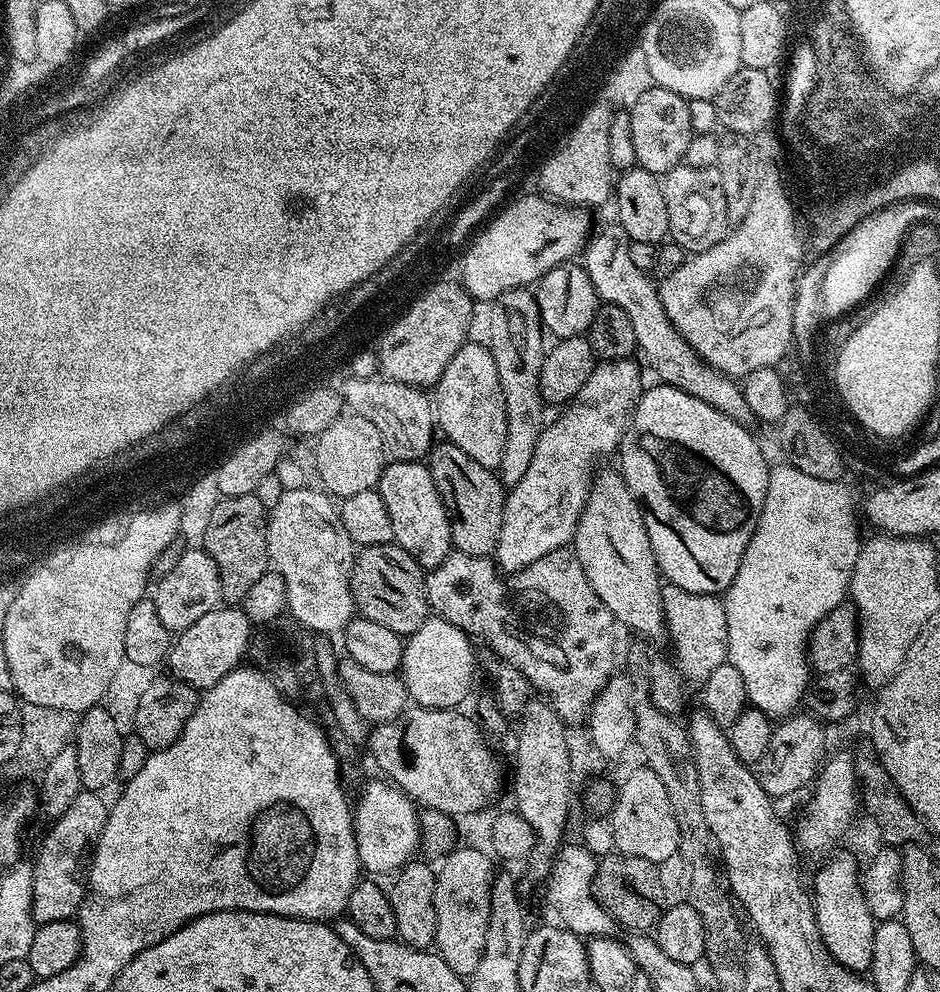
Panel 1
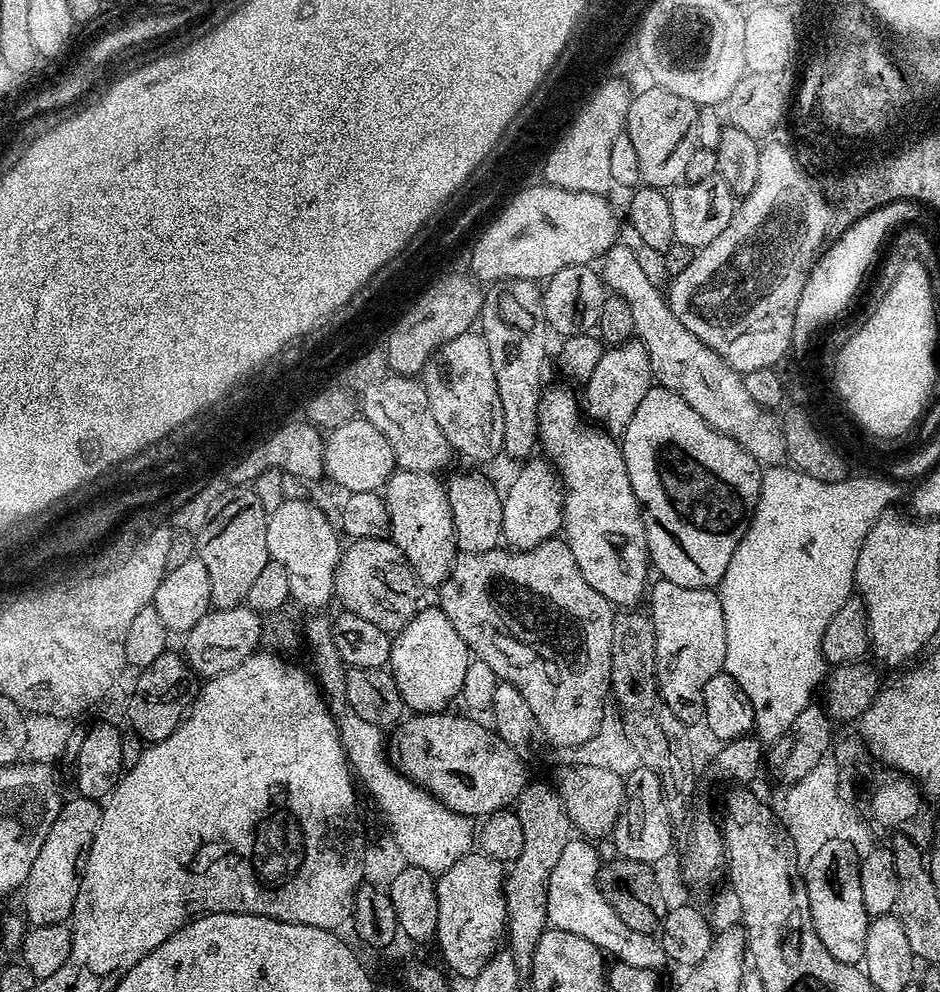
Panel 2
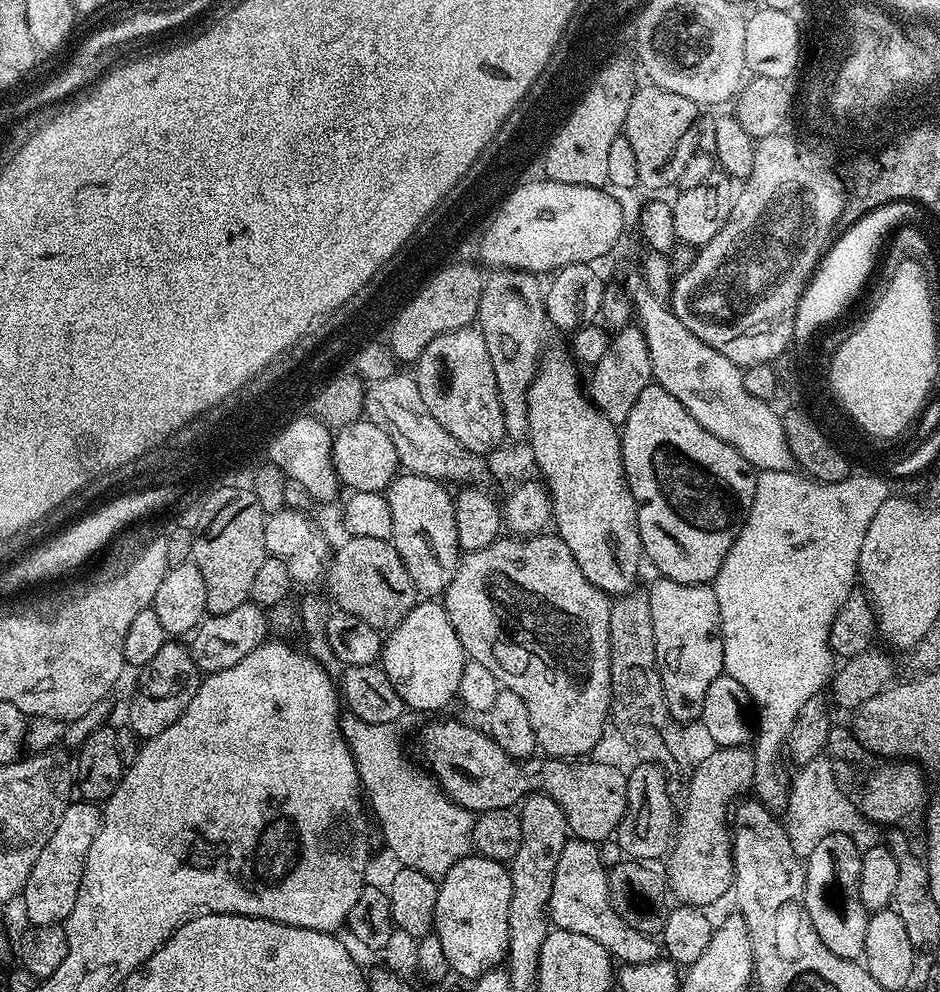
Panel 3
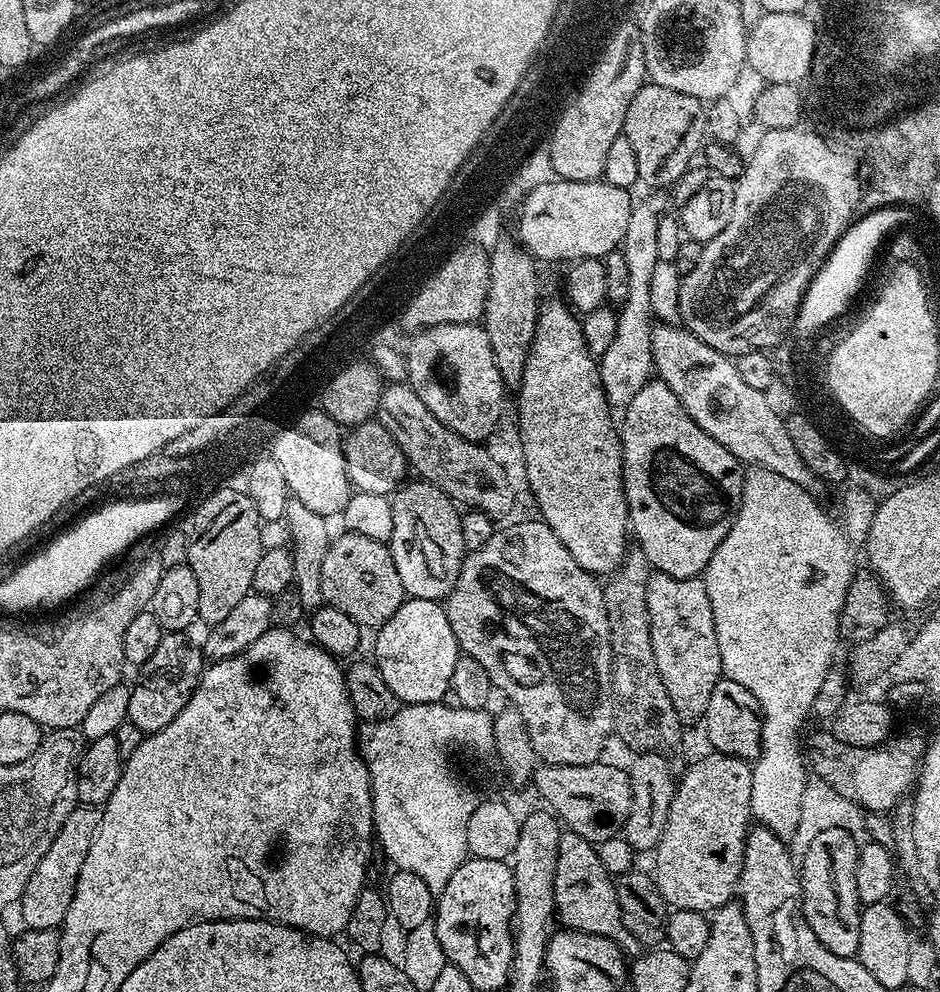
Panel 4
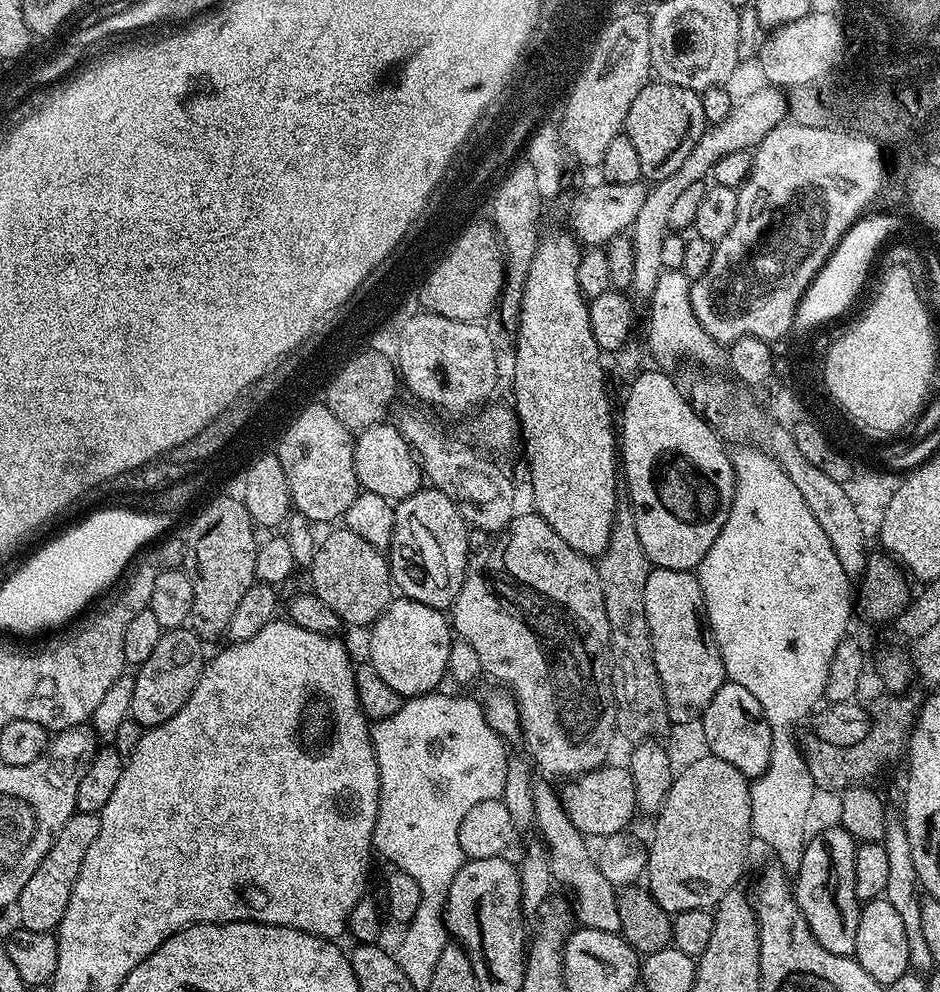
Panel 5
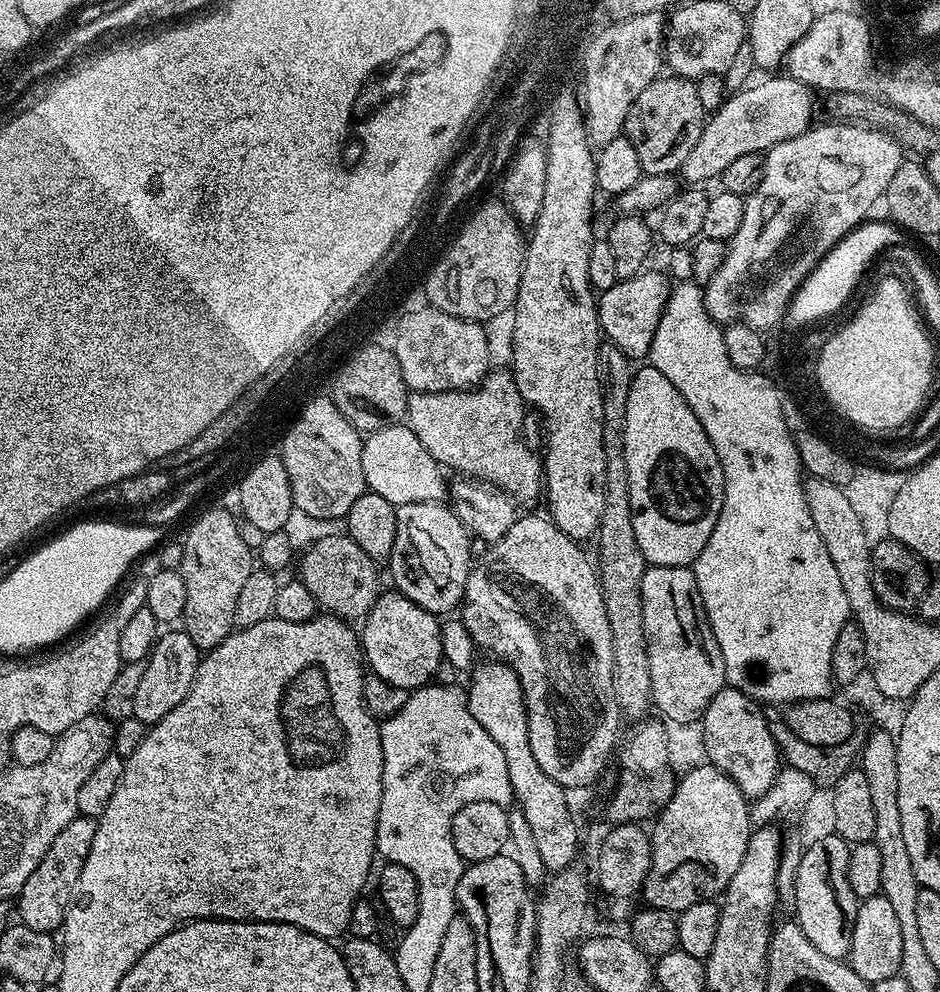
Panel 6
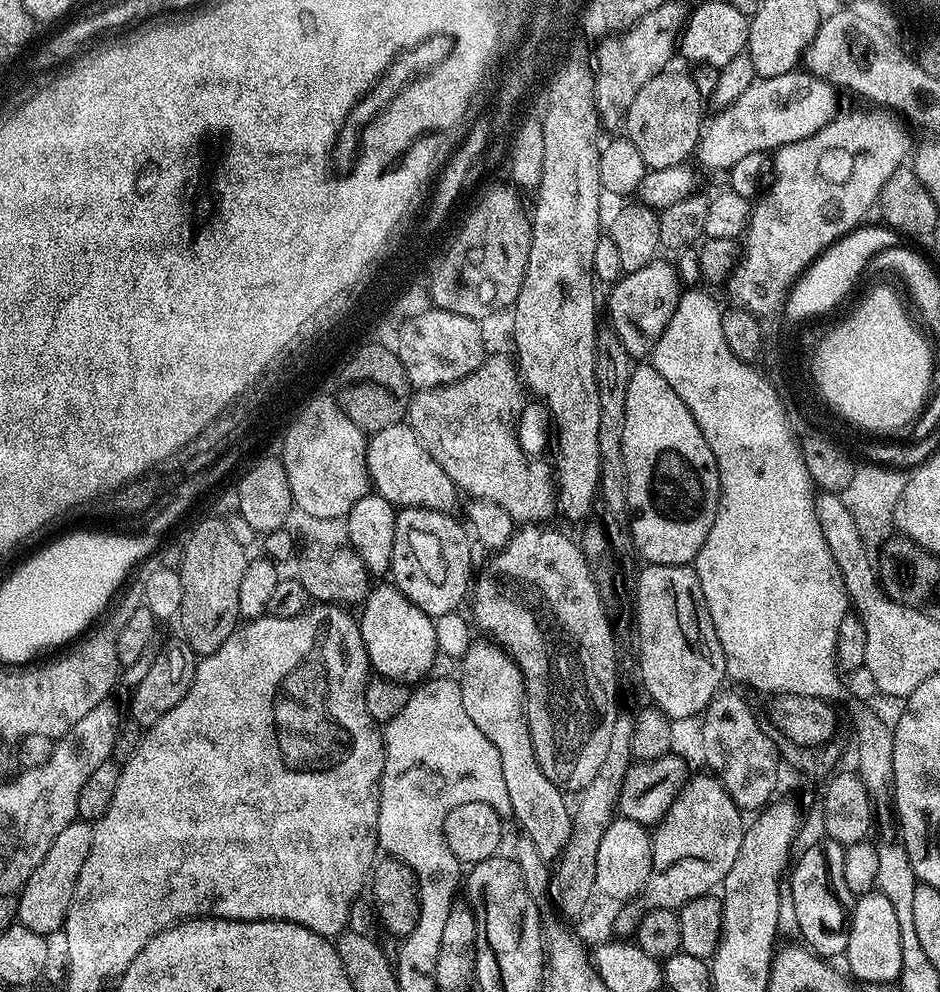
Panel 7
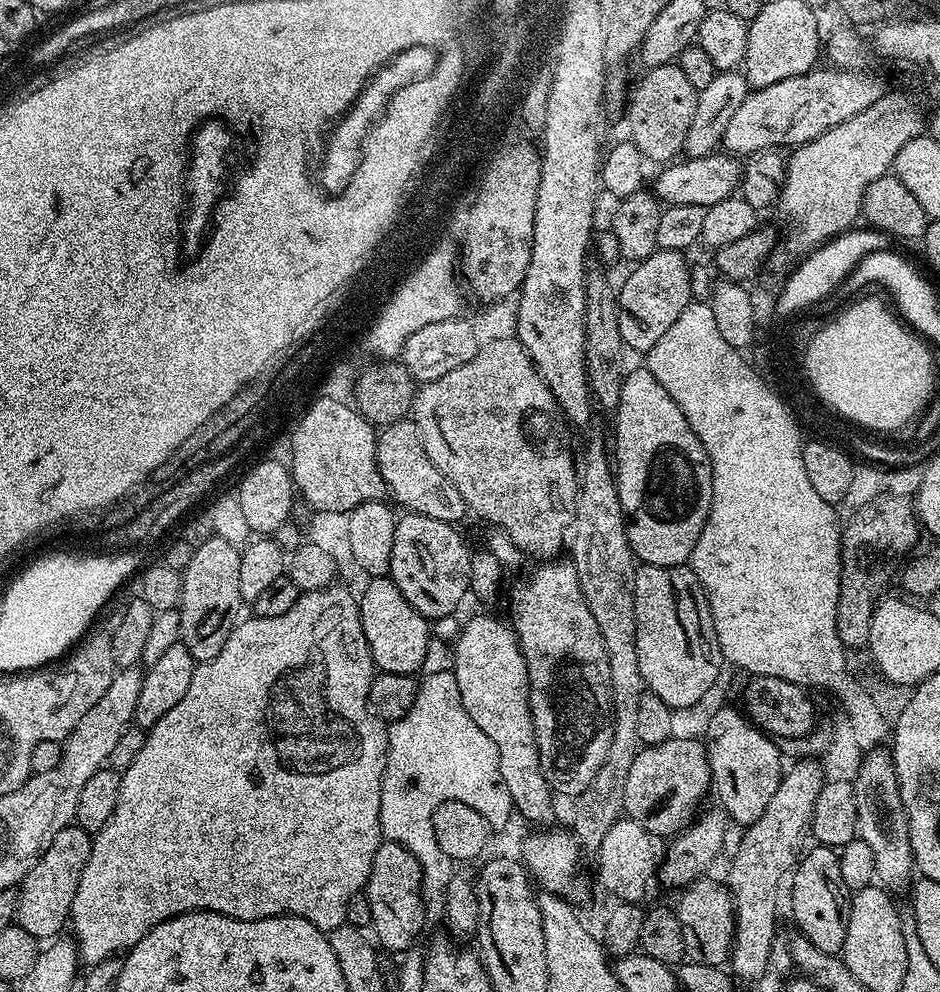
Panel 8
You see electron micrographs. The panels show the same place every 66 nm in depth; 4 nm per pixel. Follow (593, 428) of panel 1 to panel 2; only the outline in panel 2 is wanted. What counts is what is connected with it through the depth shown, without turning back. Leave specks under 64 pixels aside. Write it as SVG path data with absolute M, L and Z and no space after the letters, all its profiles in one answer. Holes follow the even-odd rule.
M631 338L619 346L605 347L602 358L598 358L598 366L594 366L594 374L590 374L590 378L583 385L583 411L587 419L595 422L599 427L613 434L622 434L626 426L630 426L630 418L634 418L634 410L638 410L638 402L646 398L653 384L650 358L641 340ZM529 459L507 485L502 499L503 543L512 550L536 548L542 542L553 539L561 531L564 522L564 489L549 461Z

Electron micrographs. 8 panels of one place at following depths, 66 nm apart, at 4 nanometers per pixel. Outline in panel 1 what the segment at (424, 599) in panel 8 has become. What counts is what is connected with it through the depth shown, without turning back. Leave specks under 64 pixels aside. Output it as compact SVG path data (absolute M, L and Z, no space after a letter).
M419 460L385 463L378 491L382 494L382 502L386 502L390 522L394 522L395 543L412 555L421 568L431 570L438 567L454 548L452 522L427 463Z

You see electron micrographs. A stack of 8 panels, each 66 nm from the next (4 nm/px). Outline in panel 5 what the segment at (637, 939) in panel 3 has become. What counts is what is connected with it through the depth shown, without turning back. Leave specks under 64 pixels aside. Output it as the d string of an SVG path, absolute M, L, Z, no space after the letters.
M548 784L532 785L534 828L540 831L539 839L548 850L548 861L553 881L565 884L572 891L572 908L576 911L574 920L577 925L594 930L620 932L620 905L617 889L602 876L593 849L588 849L589 841L574 826L567 816L564 803L557 789Z

